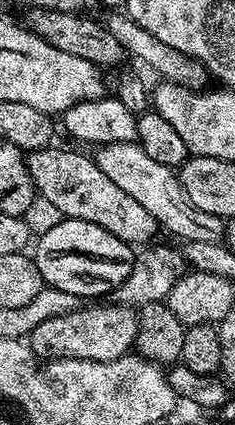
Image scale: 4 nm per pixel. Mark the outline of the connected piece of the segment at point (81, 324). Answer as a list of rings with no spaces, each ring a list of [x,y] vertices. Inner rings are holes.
[[[110,301],[103,303],[106,303],[103,307],[81,305],[62,316],[40,321],[28,336],[29,345],[39,360],[83,359],[111,363],[131,354],[137,341],[139,312],[133,307],[115,305]]]

